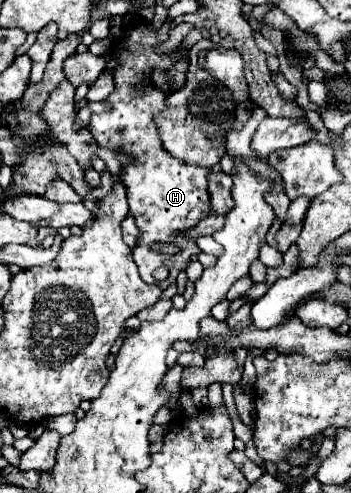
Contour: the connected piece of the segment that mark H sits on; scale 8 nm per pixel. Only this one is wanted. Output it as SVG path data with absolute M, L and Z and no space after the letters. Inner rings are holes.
M149 23L133 25L121 33L119 41L115 43L119 59L119 67L113 73L115 91L105 99L109 109L91 117L89 131L101 147L115 151L117 147L127 147L127 151L133 155L133 161L123 165L121 171L121 181L127 189L129 213L135 217L135 223L141 229L139 243L133 249L133 259L143 279L153 277L153 271L159 265L167 265L169 277L161 281L161 289L165 289L177 279L177 273L187 267L189 257L201 253L195 241L185 239L179 235L179 231L195 227L201 219L205 219L211 211L211 203L207 193L209 169L171 157L171 153L167 153L163 147L155 125L155 115L167 109L167 97L171 91L175 91L175 81L171 77L173 65L183 59L189 61L189 49L185 47L185 41L181 41L171 53L159 53L159 45L157 29ZM155 243L171 243L179 249L179 253L163 255L153 247Z

